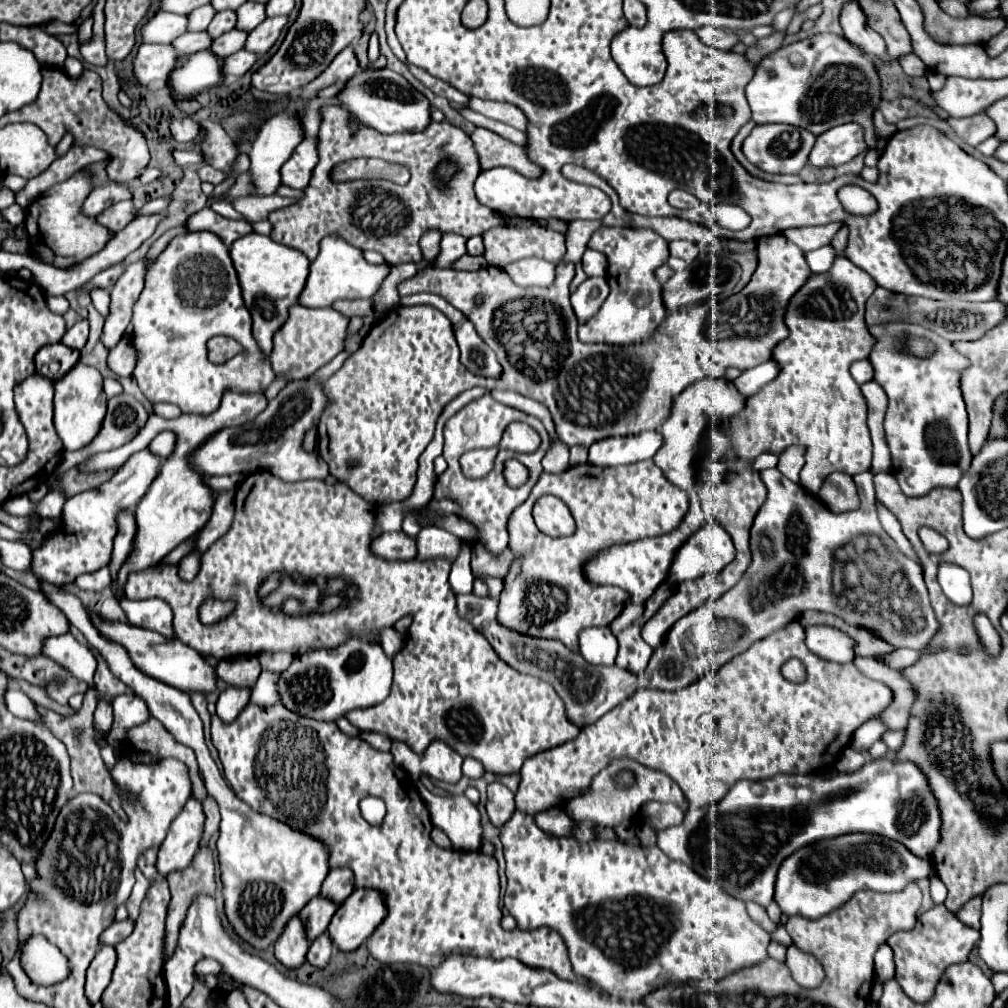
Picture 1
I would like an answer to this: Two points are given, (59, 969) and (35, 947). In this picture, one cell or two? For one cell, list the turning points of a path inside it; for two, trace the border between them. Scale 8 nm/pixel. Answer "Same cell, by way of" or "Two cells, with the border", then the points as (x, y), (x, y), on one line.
Same cell, by way of (47, 959)

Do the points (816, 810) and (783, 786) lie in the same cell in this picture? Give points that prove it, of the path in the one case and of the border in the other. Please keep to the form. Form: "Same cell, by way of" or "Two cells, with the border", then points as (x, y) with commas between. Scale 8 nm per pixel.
Same cell, by way of (796, 802)

